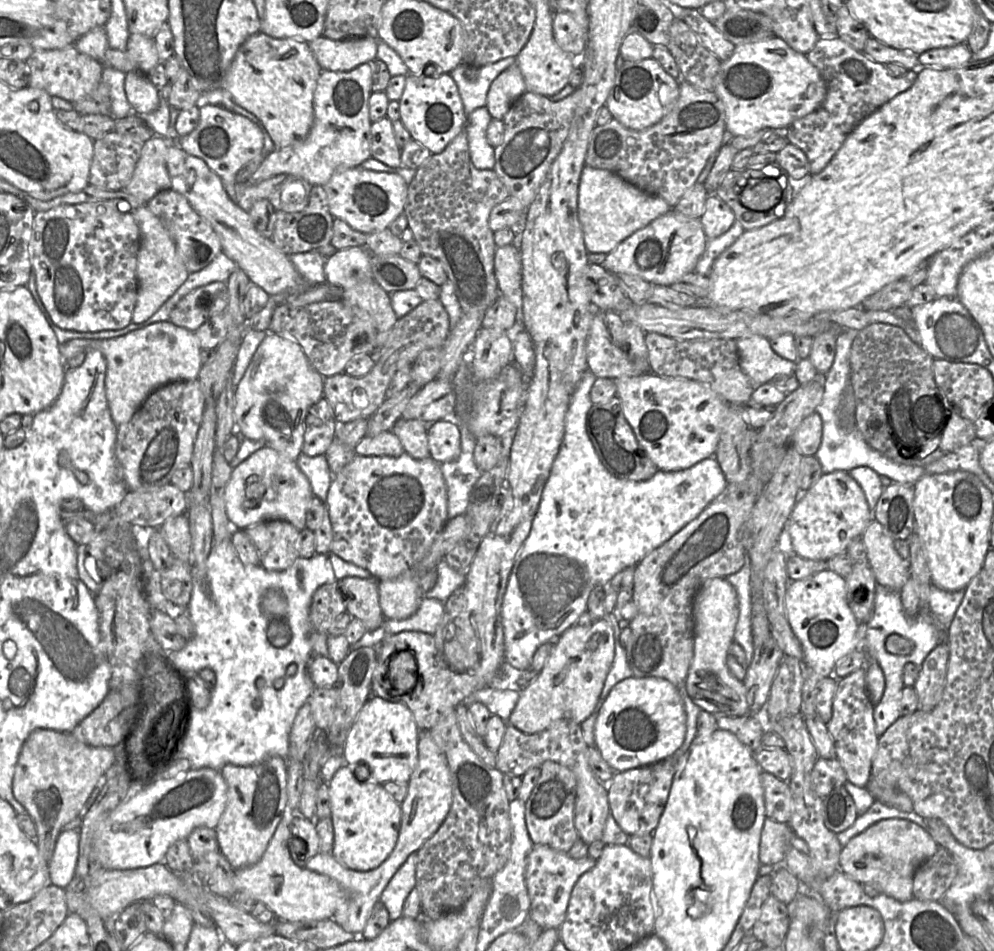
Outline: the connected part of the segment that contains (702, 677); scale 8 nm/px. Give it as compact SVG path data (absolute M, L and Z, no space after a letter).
M725 577L706 580L695 595L692 609L694 656L684 682L688 695L701 709L712 714L748 715L744 683L727 666L728 650L735 641L734 632L739 616L735 587Z

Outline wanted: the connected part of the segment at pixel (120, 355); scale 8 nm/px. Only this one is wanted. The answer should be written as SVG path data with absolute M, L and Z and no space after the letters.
M169 321L111 339L73 339L60 345L63 360L91 350L100 351L106 360L105 390L111 417L117 426L131 420L147 397L157 388L175 381L198 379L202 364L201 346L194 332Z

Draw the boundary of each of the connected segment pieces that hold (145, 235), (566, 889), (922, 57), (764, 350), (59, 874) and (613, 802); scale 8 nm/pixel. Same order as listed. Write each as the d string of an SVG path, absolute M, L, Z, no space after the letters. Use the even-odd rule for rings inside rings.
M146 205L131 213L140 230L140 246L137 257L138 296L132 322L140 324L157 312L185 282L190 273L180 259L176 245L161 220Z
M533 845L526 859L525 883L530 898L529 917L542 929L559 929L567 914L569 899L578 879L596 864L586 856L574 859L548 845Z
M966 43L951 47L934 48L918 55L920 66L962 68L972 60L972 52Z
M750 335L736 341L740 366L755 390L770 382L777 374L794 375L796 362L775 353L769 339L760 335Z
M81 816L73 819L63 827L59 834L53 856L49 862L50 885L64 889L72 881L78 860L80 833L74 829L81 823Z
M666 758L654 764L616 772L606 785L610 813L629 836L654 831L665 808L676 770L676 760Z

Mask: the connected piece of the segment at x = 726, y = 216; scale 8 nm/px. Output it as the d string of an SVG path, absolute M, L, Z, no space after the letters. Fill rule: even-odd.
M714 194L707 196L700 220L708 239L716 238L725 233L736 221L732 209Z

